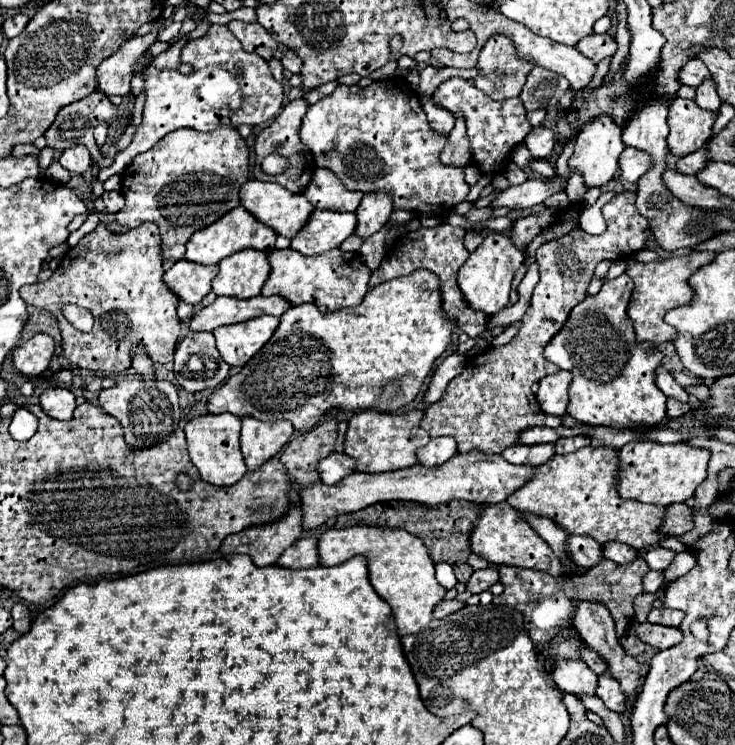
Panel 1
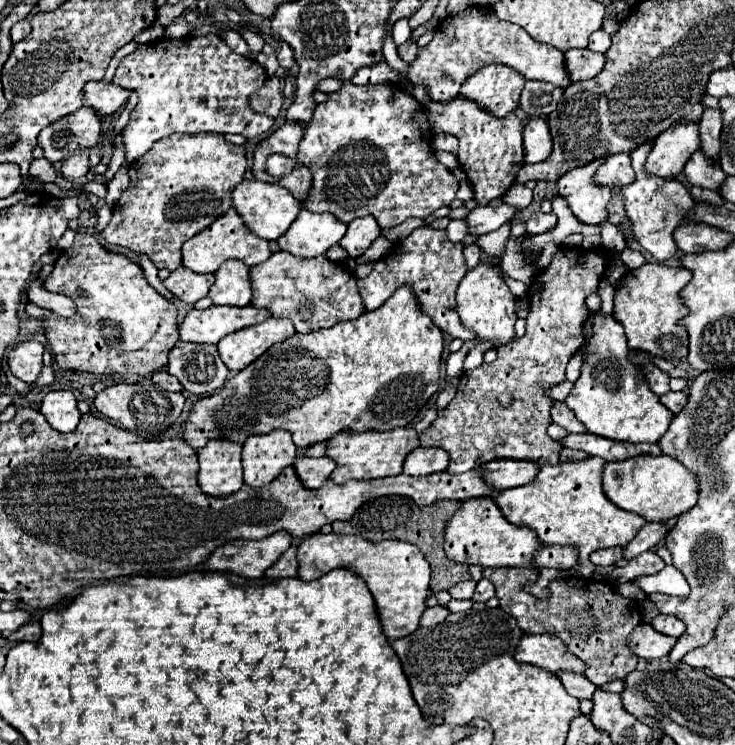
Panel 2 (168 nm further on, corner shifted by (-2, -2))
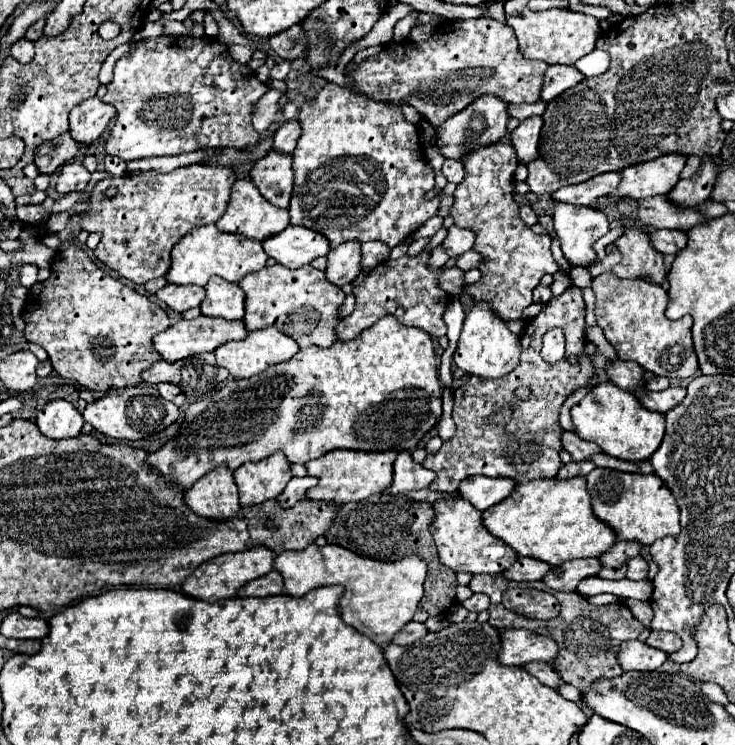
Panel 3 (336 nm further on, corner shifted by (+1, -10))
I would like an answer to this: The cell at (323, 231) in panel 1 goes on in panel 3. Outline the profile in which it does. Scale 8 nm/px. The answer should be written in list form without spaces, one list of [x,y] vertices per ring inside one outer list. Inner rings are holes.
[[[288,225],[282,233],[264,239],[262,247],[276,263],[292,269],[308,265],[312,259],[328,255],[330,251],[330,245],[322,235],[298,225]]]

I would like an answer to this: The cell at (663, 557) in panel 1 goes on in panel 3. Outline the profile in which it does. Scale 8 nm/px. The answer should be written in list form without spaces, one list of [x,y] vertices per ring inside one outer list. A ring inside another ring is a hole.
[[[642,557],[630,559],[628,569],[626,569],[626,579],[634,579],[634,581],[646,579],[646,573],[648,573],[648,563]]]

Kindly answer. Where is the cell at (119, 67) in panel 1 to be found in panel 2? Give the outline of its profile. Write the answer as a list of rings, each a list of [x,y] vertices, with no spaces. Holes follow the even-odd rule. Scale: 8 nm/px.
[[[89,81],[85,83],[83,91],[85,91],[85,105],[93,107],[99,115],[115,113],[129,99],[129,91],[125,87],[105,81]]]

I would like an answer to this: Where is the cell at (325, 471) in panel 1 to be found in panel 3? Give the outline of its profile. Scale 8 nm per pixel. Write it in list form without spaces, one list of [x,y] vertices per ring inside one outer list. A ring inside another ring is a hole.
[[[306,475],[306,477],[292,477],[292,479],[288,481],[286,489],[276,497],[276,501],[278,501],[284,509],[294,507],[298,501],[304,499],[306,491],[308,491],[310,487],[314,487],[316,483],[318,483],[318,479],[308,477],[308,475]]]

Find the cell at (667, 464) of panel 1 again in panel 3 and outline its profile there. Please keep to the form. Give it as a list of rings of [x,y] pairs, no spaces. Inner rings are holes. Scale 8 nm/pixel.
[[[594,469],[586,475],[586,487],[592,497],[592,511],[596,519],[604,521],[616,533],[618,541],[636,541],[640,545],[652,545],[656,539],[680,533],[680,515],[676,499],[654,473],[634,475],[610,469]]]

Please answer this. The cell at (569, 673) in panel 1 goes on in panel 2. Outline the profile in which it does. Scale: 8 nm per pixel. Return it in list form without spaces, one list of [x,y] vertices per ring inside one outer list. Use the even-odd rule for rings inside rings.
[[[525,635],[517,645],[515,659],[519,663],[533,663],[553,675],[557,675],[559,671],[577,675],[585,673],[585,663],[573,657],[567,647],[561,645],[559,639],[553,635]]]

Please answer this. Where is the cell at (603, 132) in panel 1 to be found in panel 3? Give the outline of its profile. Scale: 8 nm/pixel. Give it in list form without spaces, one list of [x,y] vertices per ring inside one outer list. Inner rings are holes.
[[[554,203],[554,233],[572,267],[590,267],[598,263],[592,245],[608,233],[608,219],[592,207]]]

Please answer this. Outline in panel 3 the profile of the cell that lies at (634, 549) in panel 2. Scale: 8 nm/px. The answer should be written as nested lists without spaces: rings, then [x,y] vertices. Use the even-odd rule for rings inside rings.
[[[614,543],[604,555],[600,555],[600,571],[598,577],[608,580],[619,580],[626,573],[626,561],[640,555],[642,547],[634,547],[634,543]]]

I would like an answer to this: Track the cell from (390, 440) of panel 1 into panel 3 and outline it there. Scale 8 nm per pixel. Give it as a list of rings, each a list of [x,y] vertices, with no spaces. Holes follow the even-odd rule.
[[[346,449],[328,451],[326,455],[306,463],[308,475],[318,477],[318,485],[306,493],[306,499],[344,505],[348,501],[362,501],[374,493],[388,491],[396,455],[398,453],[394,451],[384,451],[384,453],[364,453],[364,451],[346,451]]]

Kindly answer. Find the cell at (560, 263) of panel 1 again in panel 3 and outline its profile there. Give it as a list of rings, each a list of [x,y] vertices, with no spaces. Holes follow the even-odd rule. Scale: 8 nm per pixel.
[[[578,287],[566,289],[560,297],[550,299],[548,307],[534,317],[532,321],[526,321],[526,329],[522,331],[522,359],[520,365],[510,373],[504,375],[500,379],[474,379],[470,377],[464,385],[460,385],[454,391],[454,421],[456,421],[456,435],[450,441],[444,441],[440,451],[436,455],[428,455],[426,461],[422,463],[426,469],[436,471],[436,477],[430,483],[432,491],[438,493],[456,493],[458,483],[470,475],[486,475],[486,477],[508,477],[514,479],[516,483],[528,483],[532,479],[550,479],[556,477],[556,473],[562,467],[560,461],[560,451],[562,447],[562,427],[560,427],[560,407],[564,405],[566,397],[572,395],[576,389],[590,385],[592,377],[594,377],[594,367],[590,357],[584,351],[586,345],[586,337],[584,337],[584,299],[582,299],[582,291]],[[554,327],[562,327],[564,329],[564,337],[566,337],[566,355],[578,355],[580,363],[578,365],[570,365],[564,359],[556,361],[556,363],[546,363],[540,355],[542,349],[542,335]],[[518,385],[528,385],[532,389],[532,395],[526,403],[520,403],[518,399],[514,399],[514,389],[518,389]],[[508,405],[514,405],[514,415],[510,417],[510,421],[506,423],[506,427],[496,427],[496,423],[490,423],[488,417],[494,415],[494,411],[500,411]]]

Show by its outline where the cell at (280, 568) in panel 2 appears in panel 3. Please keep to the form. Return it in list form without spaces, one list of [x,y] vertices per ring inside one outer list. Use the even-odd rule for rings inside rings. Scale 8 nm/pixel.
[[[270,571],[250,583],[246,583],[236,595],[240,597],[272,597],[272,595],[280,595],[284,591],[284,583],[282,577],[276,571]]]

